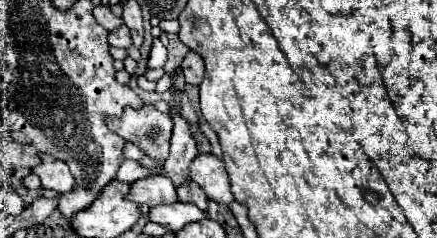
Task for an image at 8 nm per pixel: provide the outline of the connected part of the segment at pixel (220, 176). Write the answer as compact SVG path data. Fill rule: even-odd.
M198 155L194 159L194 165L190 169L192 181L196 181L204 193L224 205L230 205L234 201L230 193L230 181L228 173L224 169L224 161L214 155Z

